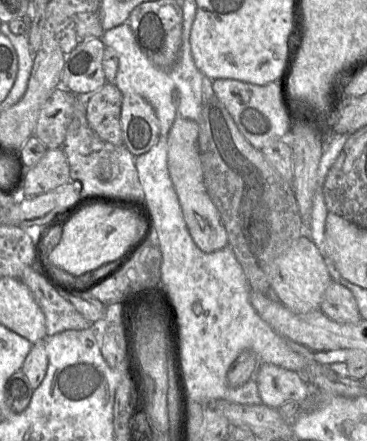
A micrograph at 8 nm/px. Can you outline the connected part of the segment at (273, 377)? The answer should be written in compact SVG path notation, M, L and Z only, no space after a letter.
M271 363L259 365L255 380L262 403L272 408L288 401L301 403L309 396L309 383L300 373Z

